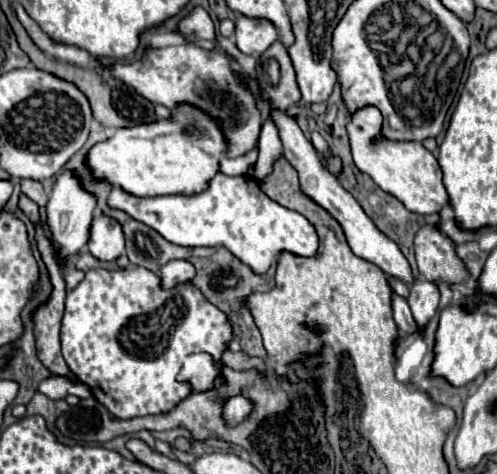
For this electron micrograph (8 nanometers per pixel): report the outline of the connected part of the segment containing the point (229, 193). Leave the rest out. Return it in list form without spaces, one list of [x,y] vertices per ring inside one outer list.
[[[218,173],[212,187],[198,195],[166,195],[166,197],[134,197],[122,187],[112,187],[108,205],[126,211],[136,221],[156,229],[164,239],[182,247],[216,247],[224,245],[254,273],[266,273],[280,251],[310,257],[318,249],[318,235],[310,221],[280,203],[272,201],[258,187],[258,181],[246,175],[230,177]]]

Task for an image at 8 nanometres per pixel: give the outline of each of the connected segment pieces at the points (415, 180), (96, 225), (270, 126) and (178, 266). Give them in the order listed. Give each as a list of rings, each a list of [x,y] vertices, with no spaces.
[[[366,107],[352,115],[346,129],[350,135],[356,167],[368,173],[382,191],[394,195],[412,213],[418,213],[418,215],[440,213],[442,207],[450,205],[450,199],[446,195],[446,189],[442,183],[442,169],[434,153],[424,149],[424,145],[418,141],[406,141],[406,143],[386,141],[380,137],[380,127],[382,127],[382,115],[376,107]]]
[[[100,213],[90,227],[88,249],[100,261],[114,261],[124,253],[124,233],[116,219]]]
[[[270,117],[263,123],[259,140],[258,161],[256,161],[256,179],[266,177],[266,173],[272,171],[272,165],[278,157],[282,157],[282,142],[278,129]]]
[[[176,259],[176,261],[170,261],[162,267],[160,271],[160,277],[162,277],[162,287],[174,287],[178,283],[186,283],[186,281],[192,281],[196,275],[196,267],[186,261],[186,259]]]

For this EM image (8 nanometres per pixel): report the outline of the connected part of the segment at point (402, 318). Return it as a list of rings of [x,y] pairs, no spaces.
[[[396,293],[392,295],[392,309],[394,309],[394,321],[396,321],[396,325],[398,325],[398,329],[400,329],[402,333],[412,335],[412,333],[422,333],[422,331],[424,331],[424,327],[420,327],[420,325],[414,321],[406,299],[398,297]]]

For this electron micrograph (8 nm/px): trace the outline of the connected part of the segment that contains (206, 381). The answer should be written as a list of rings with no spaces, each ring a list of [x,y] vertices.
[[[194,353],[186,357],[182,367],[182,381],[190,381],[194,385],[194,391],[210,389],[214,383],[214,377],[220,373],[222,365],[214,365],[212,357],[206,357],[206,353]]]

